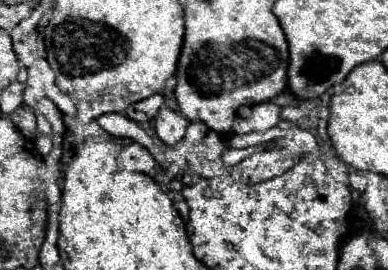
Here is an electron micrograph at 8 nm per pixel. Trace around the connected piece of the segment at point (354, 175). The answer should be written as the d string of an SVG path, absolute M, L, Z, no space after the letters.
M351 170L351 172L349 172L349 180L351 180L351 188L357 190L359 194L363 194L363 192L367 190L367 180L365 180L365 176L363 176L361 172Z

